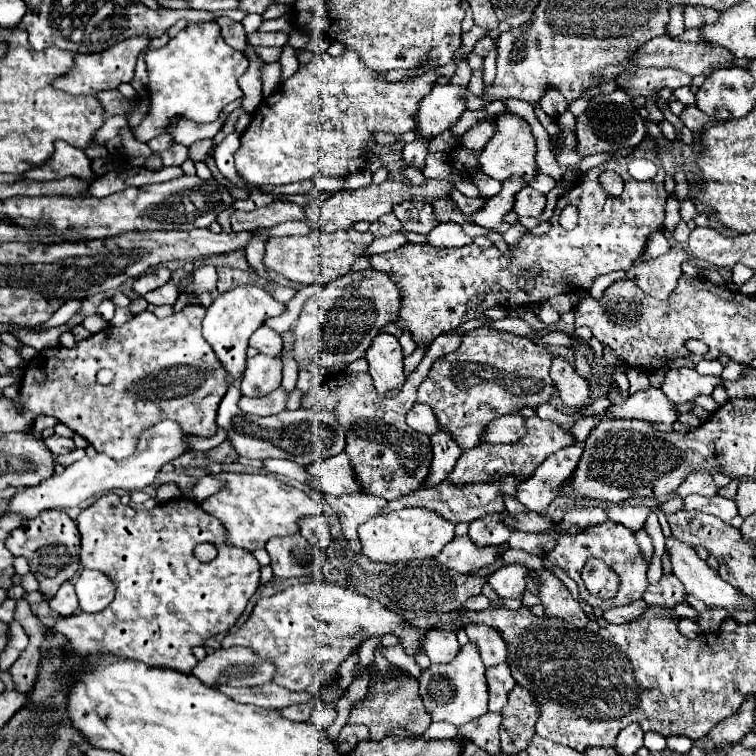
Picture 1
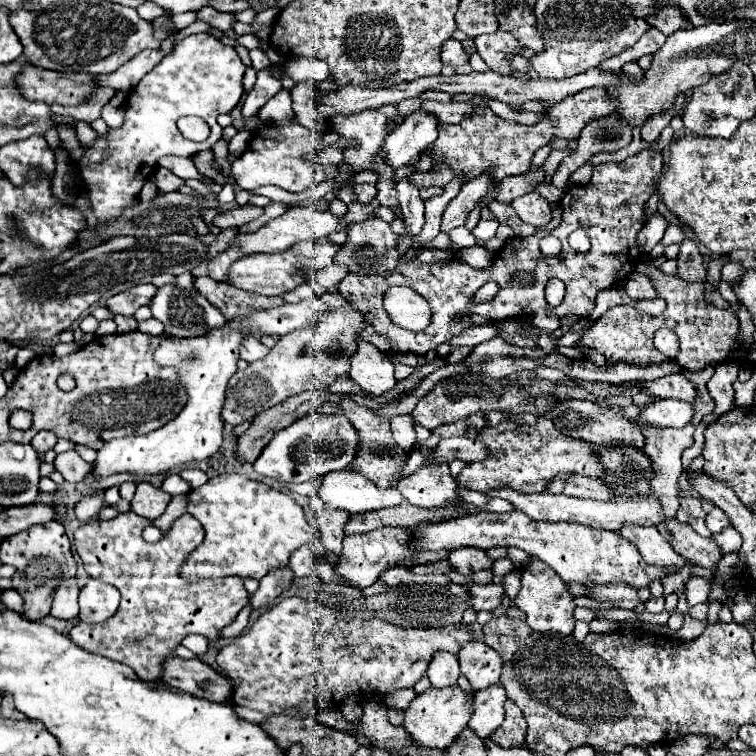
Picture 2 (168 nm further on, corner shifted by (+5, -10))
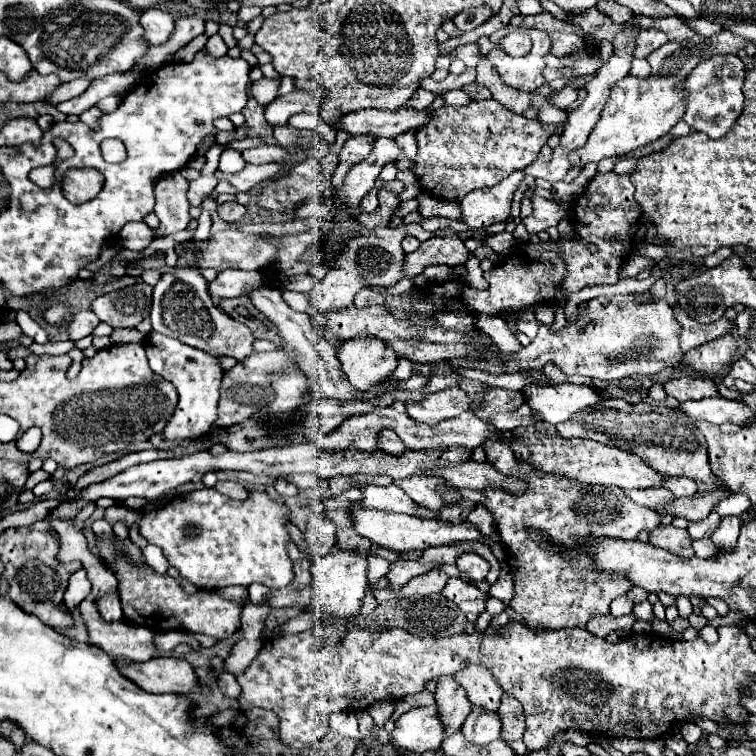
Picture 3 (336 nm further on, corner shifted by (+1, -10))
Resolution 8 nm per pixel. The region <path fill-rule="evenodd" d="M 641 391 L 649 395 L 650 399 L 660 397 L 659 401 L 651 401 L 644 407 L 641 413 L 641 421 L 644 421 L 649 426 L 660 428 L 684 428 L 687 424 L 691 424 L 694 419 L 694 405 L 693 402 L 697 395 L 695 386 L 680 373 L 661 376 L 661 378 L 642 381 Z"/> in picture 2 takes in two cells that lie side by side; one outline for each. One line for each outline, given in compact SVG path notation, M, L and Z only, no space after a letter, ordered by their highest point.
M680 373L661 376L661 378L642 381L641 391L649 395L650 399L660 397L660 399L676 399L693 403L697 390L695 386Z
M684 400L651 401L641 413L641 421L660 428L684 428L694 419L694 405Z

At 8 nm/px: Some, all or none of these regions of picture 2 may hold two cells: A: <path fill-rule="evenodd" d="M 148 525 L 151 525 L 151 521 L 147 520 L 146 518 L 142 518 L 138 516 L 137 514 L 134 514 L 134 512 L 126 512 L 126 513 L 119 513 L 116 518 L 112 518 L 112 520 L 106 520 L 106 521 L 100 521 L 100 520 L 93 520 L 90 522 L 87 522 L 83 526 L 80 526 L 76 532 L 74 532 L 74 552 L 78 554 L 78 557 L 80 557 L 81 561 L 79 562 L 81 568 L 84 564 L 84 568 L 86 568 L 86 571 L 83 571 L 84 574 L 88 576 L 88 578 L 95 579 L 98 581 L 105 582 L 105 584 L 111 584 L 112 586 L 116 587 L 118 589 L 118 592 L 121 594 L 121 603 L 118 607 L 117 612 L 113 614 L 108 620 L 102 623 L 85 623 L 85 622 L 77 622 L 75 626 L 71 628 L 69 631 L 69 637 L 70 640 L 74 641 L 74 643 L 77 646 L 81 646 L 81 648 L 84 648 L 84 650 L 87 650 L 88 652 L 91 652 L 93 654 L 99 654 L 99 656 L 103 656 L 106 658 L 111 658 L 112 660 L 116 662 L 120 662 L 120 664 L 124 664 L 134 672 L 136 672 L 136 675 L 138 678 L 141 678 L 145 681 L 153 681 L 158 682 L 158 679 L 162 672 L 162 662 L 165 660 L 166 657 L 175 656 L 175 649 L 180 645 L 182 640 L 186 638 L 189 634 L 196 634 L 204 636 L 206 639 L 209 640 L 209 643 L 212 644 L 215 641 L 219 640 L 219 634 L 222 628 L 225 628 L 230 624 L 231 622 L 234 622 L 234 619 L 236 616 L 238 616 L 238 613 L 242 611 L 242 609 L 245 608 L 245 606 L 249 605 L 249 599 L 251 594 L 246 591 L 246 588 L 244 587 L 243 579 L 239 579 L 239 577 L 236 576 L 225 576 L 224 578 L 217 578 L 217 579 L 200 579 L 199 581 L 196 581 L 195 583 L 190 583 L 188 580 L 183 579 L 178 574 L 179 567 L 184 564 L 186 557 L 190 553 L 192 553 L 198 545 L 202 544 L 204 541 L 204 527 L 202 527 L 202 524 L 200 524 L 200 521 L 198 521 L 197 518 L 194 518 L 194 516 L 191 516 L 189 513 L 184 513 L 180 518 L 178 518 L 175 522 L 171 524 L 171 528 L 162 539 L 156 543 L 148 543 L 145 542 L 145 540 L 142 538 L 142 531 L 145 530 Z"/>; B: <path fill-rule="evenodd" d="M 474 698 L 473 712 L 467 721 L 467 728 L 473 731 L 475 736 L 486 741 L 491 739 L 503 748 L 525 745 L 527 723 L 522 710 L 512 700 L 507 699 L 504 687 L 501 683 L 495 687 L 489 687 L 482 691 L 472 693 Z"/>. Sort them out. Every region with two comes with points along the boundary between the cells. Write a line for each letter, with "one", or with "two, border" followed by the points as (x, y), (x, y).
A: one
B: two, border (506, 698), (503, 702), (504, 716), (502, 723), (492, 733), (491, 738)

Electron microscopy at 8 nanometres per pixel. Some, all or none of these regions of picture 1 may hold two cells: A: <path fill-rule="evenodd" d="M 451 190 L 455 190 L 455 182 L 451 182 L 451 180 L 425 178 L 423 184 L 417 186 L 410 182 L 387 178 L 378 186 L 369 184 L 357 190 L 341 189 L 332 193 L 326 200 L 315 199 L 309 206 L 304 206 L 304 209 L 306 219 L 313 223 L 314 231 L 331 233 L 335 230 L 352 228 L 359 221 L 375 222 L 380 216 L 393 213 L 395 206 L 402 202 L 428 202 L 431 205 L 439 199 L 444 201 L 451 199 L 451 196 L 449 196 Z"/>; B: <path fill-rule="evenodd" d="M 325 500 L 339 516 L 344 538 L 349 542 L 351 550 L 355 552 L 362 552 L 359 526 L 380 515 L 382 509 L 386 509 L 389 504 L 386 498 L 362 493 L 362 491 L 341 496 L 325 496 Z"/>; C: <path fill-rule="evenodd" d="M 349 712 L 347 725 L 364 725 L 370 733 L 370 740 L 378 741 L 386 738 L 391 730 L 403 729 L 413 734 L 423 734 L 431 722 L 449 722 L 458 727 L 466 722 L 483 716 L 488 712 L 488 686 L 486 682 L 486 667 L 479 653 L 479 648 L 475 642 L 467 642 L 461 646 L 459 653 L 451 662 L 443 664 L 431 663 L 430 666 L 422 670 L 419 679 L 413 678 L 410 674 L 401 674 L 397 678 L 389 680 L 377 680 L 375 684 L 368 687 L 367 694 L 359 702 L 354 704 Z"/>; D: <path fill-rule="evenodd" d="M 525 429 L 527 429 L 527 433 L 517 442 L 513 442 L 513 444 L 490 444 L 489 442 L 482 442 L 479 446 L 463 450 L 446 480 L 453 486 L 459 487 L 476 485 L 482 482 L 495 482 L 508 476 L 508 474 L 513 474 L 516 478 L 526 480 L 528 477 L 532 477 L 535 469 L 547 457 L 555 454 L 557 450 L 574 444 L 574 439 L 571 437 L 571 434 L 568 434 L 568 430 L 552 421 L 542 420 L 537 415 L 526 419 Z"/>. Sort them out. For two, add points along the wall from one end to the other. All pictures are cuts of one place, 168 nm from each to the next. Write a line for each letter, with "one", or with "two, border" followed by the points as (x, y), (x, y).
A: one
B: one
C: two, border (418, 680), (418, 692), (422, 704), (432, 721)
D: one

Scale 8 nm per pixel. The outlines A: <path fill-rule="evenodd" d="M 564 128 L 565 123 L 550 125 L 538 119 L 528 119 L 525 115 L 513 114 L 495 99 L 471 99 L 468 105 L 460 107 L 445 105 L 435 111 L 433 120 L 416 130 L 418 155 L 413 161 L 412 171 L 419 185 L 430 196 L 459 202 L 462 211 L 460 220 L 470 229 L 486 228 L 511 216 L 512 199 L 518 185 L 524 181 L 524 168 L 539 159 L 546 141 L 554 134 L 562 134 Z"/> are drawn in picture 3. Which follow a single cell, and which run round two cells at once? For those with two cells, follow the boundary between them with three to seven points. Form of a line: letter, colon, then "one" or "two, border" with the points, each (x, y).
A: two, border (522, 171), (512, 171), (493, 185), (473, 189), (459, 203)

